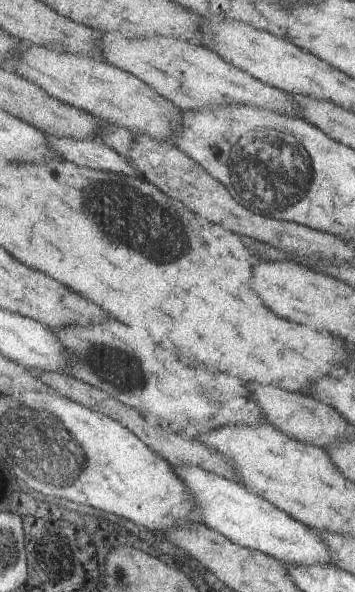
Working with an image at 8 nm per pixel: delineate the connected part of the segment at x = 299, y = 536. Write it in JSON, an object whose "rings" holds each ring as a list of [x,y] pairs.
{"rings":[[[179,467],[176,474],[194,493],[198,510],[207,527],[243,547],[259,550],[289,566],[331,566],[331,548],[315,529],[274,506],[265,497],[247,489],[237,480],[202,467]]]}

